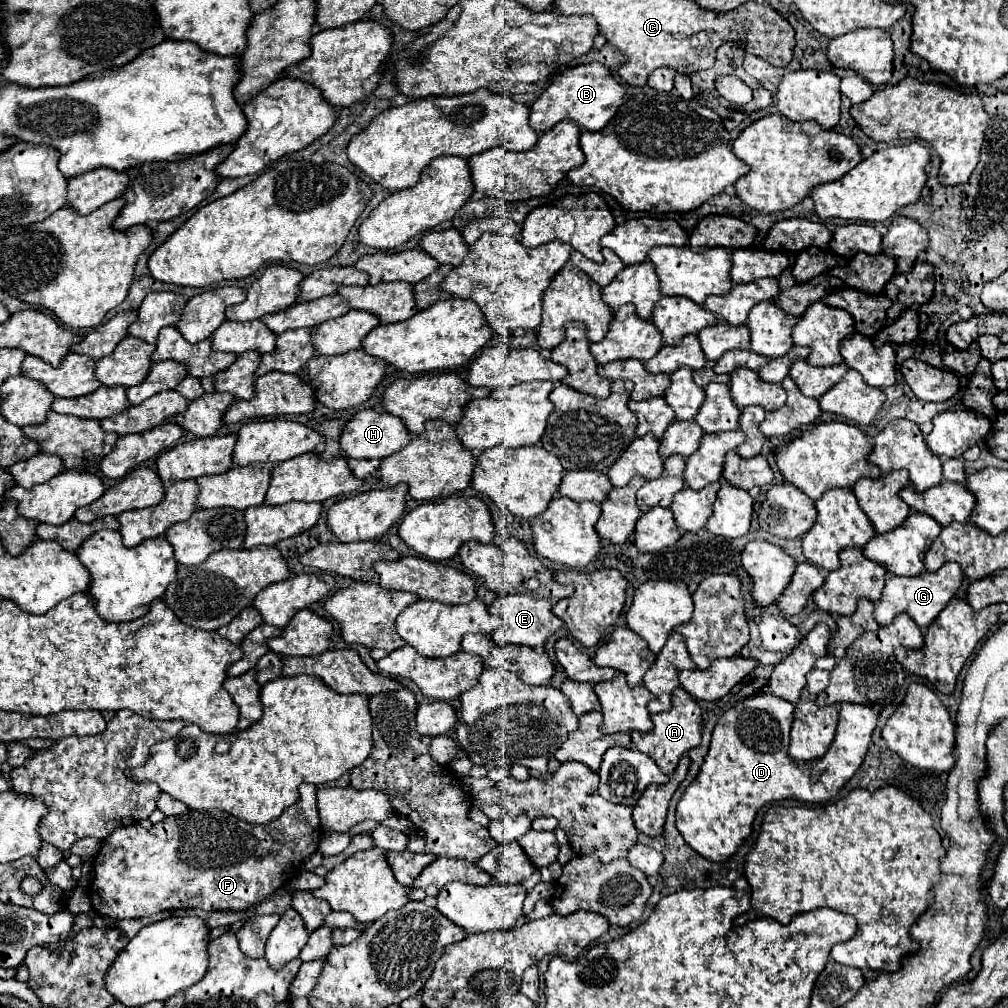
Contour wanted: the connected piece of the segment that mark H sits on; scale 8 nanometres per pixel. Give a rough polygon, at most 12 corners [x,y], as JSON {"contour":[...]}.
{"contour":[[357,412],[339,446],[347,458],[385,458],[411,440],[399,418]]}

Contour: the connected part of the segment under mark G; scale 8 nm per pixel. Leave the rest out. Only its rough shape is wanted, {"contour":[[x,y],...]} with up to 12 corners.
{"contour":[[957,562],[937,572],[891,576],[873,618],[905,612],[927,628],[963,582]]}

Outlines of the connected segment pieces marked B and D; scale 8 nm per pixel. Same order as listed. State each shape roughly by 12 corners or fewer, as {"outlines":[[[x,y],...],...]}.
{"outlines":[[[599,62],[565,68],[531,106],[531,128],[601,130],[623,84]],[[767,692],[719,718],[677,830],[725,862],[767,802],[833,798],[877,726],[843,704],[829,752],[789,758],[793,704]]]}

